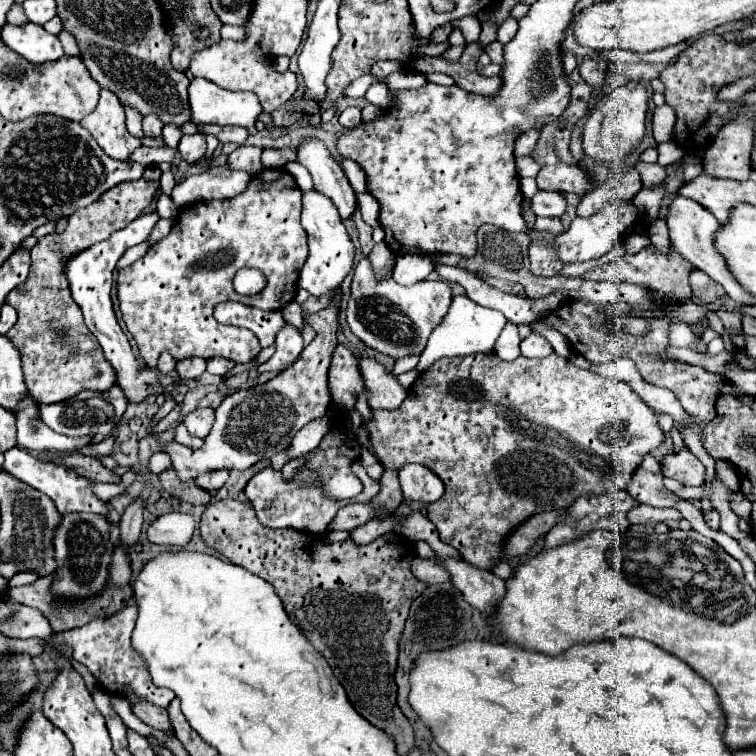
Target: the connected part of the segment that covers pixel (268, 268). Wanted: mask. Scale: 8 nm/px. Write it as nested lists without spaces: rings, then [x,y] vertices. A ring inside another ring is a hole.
[[[267,168],[259,174],[253,176],[251,180],[251,186],[239,194],[237,198],[231,198],[231,200],[201,200],[201,202],[195,202],[191,206],[185,206],[179,210],[177,218],[175,218],[175,224],[169,232],[167,238],[163,238],[161,242],[153,244],[147,254],[143,258],[139,258],[137,262],[133,262],[131,266],[123,268],[119,272],[119,278],[117,278],[117,298],[119,298],[119,308],[121,308],[121,314],[123,314],[123,320],[125,320],[125,326],[127,330],[131,332],[131,336],[135,338],[137,342],[137,348],[139,348],[139,354],[141,358],[145,360],[145,364],[149,368],[155,368],[157,366],[157,358],[161,352],[171,352],[171,356],[175,360],[183,360],[183,358],[191,358],[191,356],[201,356],[201,358],[213,358],[213,356],[221,356],[221,358],[229,358],[233,362],[251,362],[253,358],[257,358],[257,354],[261,352],[261,346],[259,346],[259,340],[257,336],[247,330],[247,328],[239,328],[239,326],[223,326],[219,322],[215,322],[213,318],[213,308],[219,304],[219,302],[225,302],[225,300],[237,300],[237,302],[243,302],[243,304],[249,304],[249,306],[255,306],[255,308],[261,308],[261,310],[281,310],[287,302],[291,302],[295,298],[295,292],[297,292],[297,278],[299,278],[299,270],[307,258],[307,234],[301,226],[301,190],[297,188],[295,180],[283,172],[283,170],[273,170],[273,168]],[[241,268],[259,268],[265,276],[267,276],[267,286],[255,294],[255,296],[241,296],[235,292],[233,288],[233,276],[237,274],[237,270]]]

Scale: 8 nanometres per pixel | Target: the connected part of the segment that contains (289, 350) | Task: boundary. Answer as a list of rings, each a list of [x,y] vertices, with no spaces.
[[[285,322],[285,326],[279,330],[277,334],[277,350],[275,354],[259,366],[259,372],[267,372],[267,370],[283,370],[287,368],[291,362],[297,360],[297,356],[303,350],[303,338],[301,332],[297,328],[293,328],[293,324]]]

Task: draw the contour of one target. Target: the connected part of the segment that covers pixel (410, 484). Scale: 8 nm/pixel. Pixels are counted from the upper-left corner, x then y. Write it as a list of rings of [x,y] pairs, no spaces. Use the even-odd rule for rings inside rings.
[[[408,464],[398,472],[404,499],[423,503],[435,502],[443,496],[445,486],[441,478],[423,464]]]

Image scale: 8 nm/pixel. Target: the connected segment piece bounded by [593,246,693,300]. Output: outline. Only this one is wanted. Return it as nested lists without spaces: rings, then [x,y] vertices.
[[[647,246],[637,254],[623,254],[615,262],[609,262],[603,268],[597,268],[593,272],[593,276],[595,276],[595,280],[609,280],[609,282],[617,282],[617,284],[629,282],[629,284],[645,286],[645,288],[653,290],[657,298],[663,298],[663,300],[683,300],[683,298],[691,298],[691,286],[689,286],[691,270],[693,270],[693,266],[687,260],[683,260],[681,254],[677,254],[673,248],[669,254],[661,254],[653,246]]]

